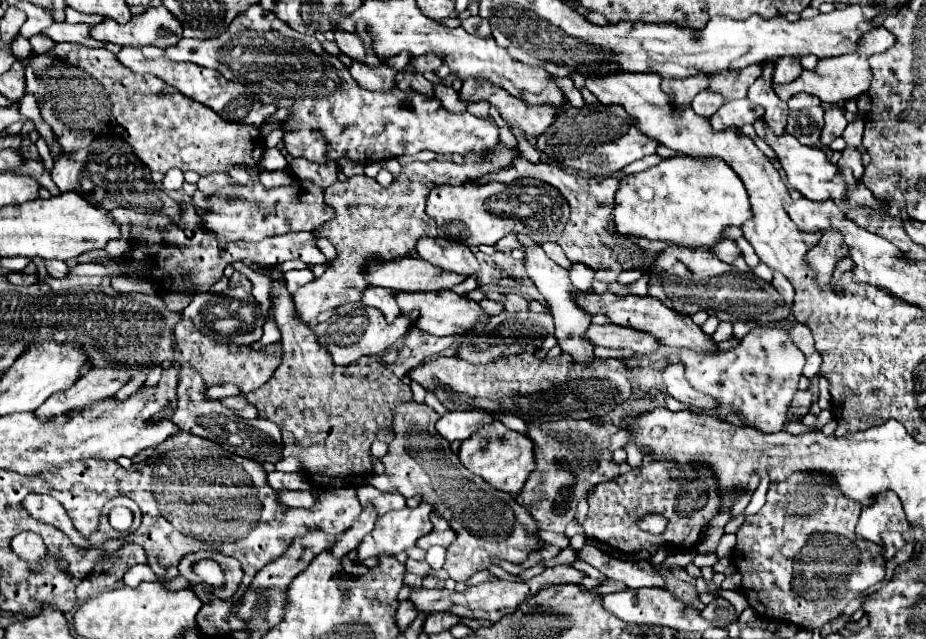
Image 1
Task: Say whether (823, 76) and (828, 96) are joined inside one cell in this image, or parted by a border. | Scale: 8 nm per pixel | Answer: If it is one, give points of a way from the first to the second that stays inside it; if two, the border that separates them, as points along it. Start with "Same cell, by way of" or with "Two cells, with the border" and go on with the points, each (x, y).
Same cell, by way of (825, 86)

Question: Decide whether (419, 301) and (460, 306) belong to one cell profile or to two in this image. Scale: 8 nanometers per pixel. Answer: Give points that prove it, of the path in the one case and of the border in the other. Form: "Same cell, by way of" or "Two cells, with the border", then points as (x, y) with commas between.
Same cell, by way of (439, 312)

